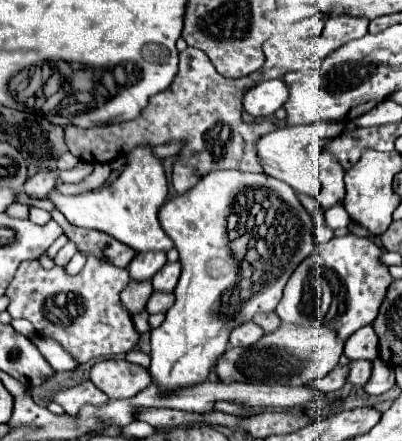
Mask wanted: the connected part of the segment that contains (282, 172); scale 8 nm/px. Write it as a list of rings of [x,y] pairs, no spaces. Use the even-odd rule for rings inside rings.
[[[312,123],[312,125],[294,125],[294,127],[280,127],[264,137],[258,139],[256,147],[258,147],[258,155],[260,155],[260,163],[264,165],[264,171],[274,177],[280,179],[284,183],[288,183],[296,193],[304,193],[310,197],[318,197],[322,183],[318,177],[318,169],[306,159],[304,155],[304,147],[320,137],[334,137],[342,133],[342,123]]]

